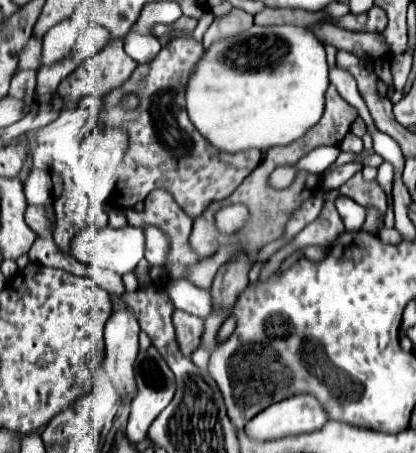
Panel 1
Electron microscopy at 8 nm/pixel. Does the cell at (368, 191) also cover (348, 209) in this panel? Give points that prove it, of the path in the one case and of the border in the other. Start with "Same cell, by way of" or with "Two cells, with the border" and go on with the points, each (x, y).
Two cells, with the border (339, 194), (352, 198), (353, 200), (355, 200), (355, 202), (357, 202), (357, 204), (360, 204), (362, 207), (365, 207), (366, 209)

